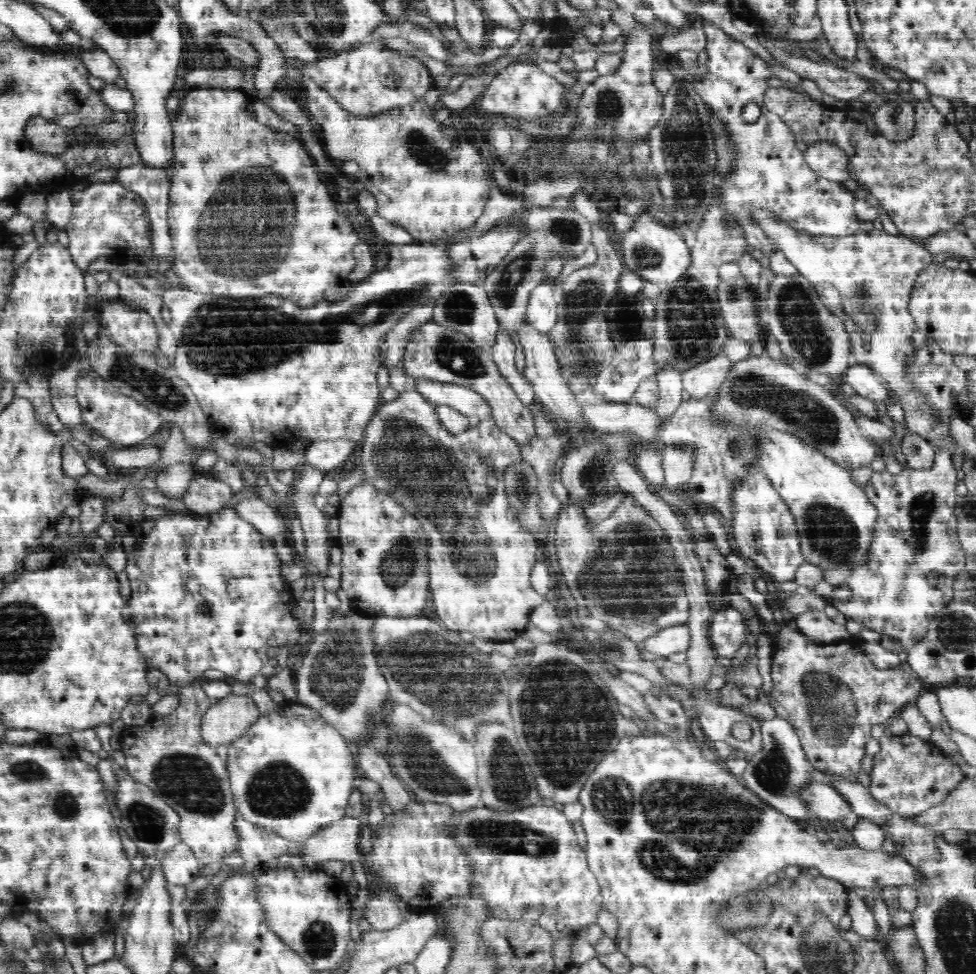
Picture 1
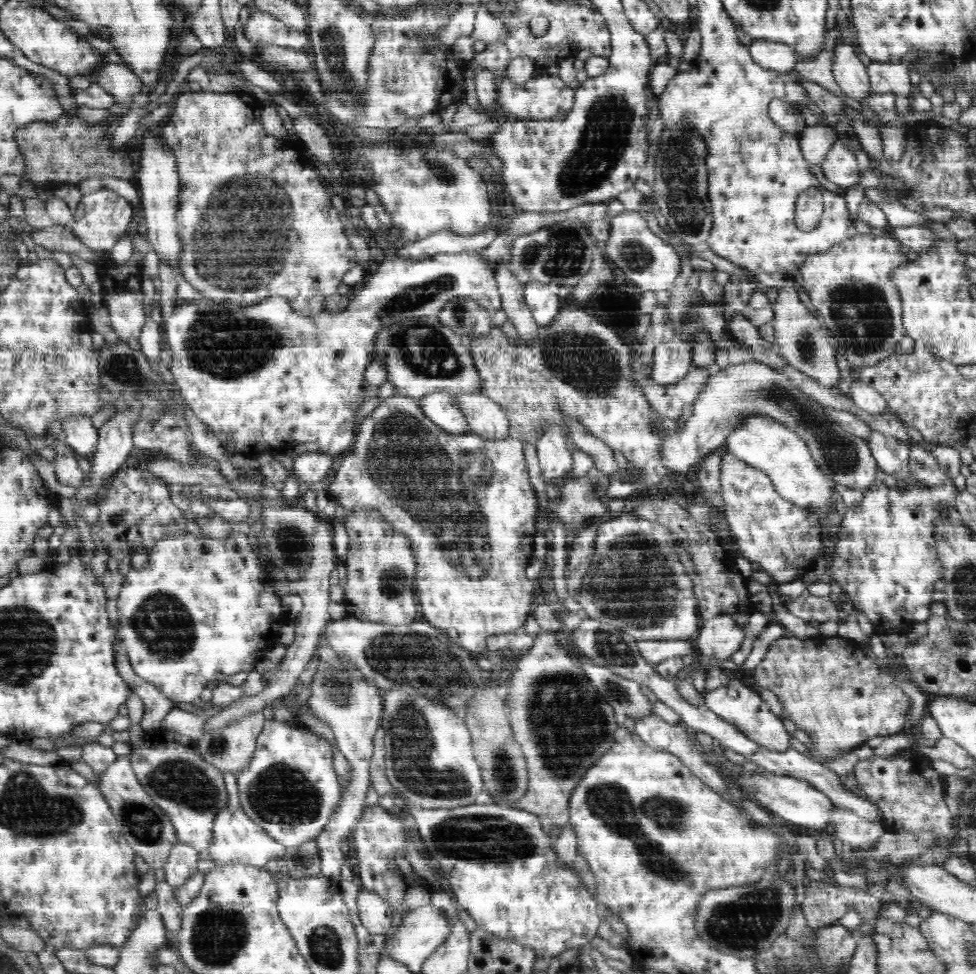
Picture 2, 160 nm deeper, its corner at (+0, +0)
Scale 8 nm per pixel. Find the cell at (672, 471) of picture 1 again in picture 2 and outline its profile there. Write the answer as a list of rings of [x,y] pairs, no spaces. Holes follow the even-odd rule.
[[[757,360],[730,365],[709,376],[701,389],[692,406],[692,416],[682,428],[670,432],[660,448],[662,461],[674,476],[684,477],[692,466],[701,463],[709,454],[723,450],[729,432],[744,417],[767,414],[807,442],[814,462],[836,485],[848,486],[866,494],[870,484],[876,480],[879,468],[865,438],[844,432],[839,424],[830,422],[824,413],[826,408],[803,394],[791,383],[791,378],[777,369]]]

